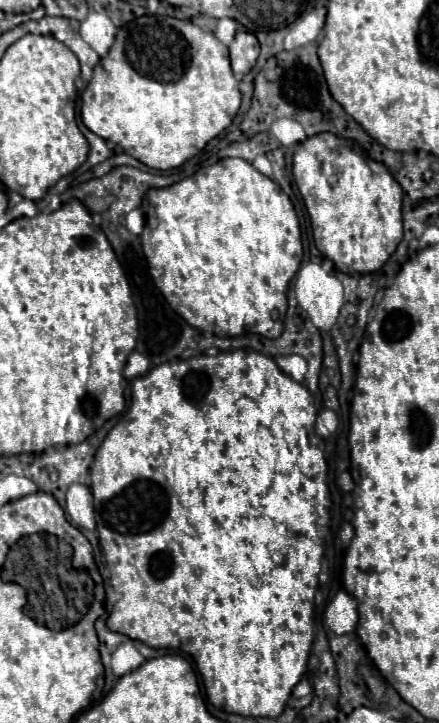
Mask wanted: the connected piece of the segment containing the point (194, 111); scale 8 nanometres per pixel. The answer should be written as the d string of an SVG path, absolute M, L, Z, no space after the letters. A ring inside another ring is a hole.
M144 14L124 24L110 52L100 60L92 80L82 92L82 122L104 140L124 148L126 154L156 171L178 168L196 156L212 138L228 128L240 108L238 82L230 70L228 48L190 20Z

